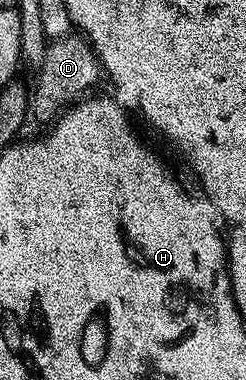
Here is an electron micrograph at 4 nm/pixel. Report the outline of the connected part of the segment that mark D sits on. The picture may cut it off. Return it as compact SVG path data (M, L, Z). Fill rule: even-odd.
M69 34L51 41L38 65L38 72L40 81L30 92L30 116L41 120L44 126L51 125L65 108L72 107L85 94L91 93L95 89L92 87L102 80L100 60L91 44L80 34Z

